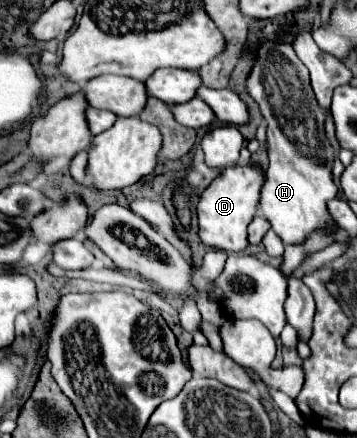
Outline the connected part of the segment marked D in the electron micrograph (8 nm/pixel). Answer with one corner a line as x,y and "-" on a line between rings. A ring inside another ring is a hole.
232,165
226,167
202,193
196,207
198,215
198,237
206,247
240,253
246,249
246,227
256,213
256,205
260,201
260,187
262,187
262,173
258,167
240,167

